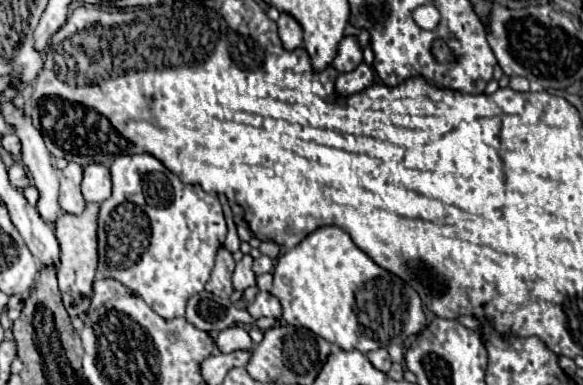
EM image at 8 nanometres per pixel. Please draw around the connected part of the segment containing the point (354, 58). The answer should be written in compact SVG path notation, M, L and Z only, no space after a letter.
M353 34L343 36L337 46L337 56L333 58L333 66L339 72L351 72L353 68L357 68L361 60L363 60L363 50L359 44L359 38Z

